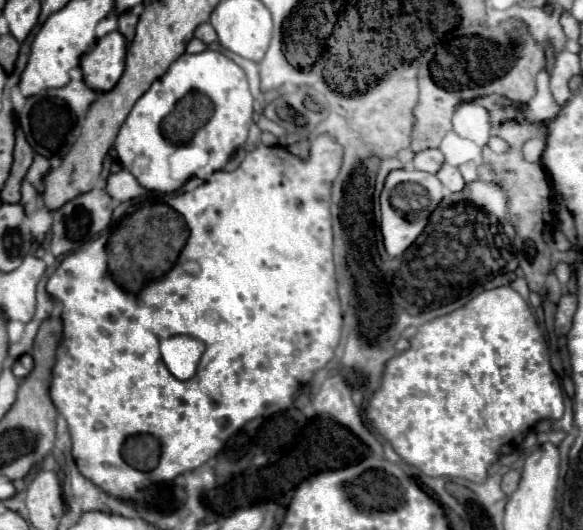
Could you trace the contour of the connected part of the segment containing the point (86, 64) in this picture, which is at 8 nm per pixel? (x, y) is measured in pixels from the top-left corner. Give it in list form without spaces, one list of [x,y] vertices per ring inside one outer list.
[[[110,32],[96,42],[96,46],[82,56],[80,68],[84,82],[94,92],[108,92],[116,86],[124,72],[126,40],[118,32]]]

